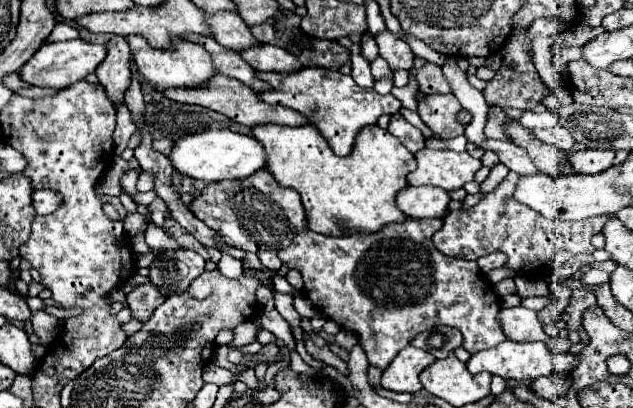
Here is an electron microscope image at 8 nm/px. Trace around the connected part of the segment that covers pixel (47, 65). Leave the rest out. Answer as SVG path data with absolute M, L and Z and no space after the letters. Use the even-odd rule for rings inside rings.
M83 39L47 43L47 45L43 45L43 47L21 67L19 75L21 75L21 79L27 81L29 85L65 89L65 87L73 85L75 81L81 81L81 79L85 79L89 73L93 73L93 71L103 63L105 57L107 57L105 45L87 43L87 41L83 41Z

